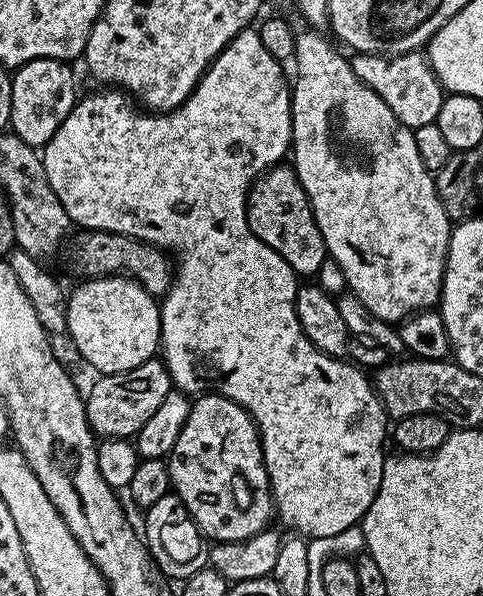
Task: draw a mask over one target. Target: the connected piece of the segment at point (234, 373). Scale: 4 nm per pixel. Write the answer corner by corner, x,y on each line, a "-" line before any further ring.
258,31
239,32
215,57
211,67
195,85
189,99
179,108
158,114
144,114
142,111
139,113
135,112
136,101
128,93
122,90
99,90
103,92
95,92
84,100
83,97
76,99
69,118
61,122
57,134
53,134
51,141
43,145
41,155
49,186
53,186
53,194
57,194
61,206
65,206
72,225
83,230
106,228
108,232
134,236
137,240
144,240
147,244
154,244
156,248
166,250
172,257
179,256
179,264
177,260
177,267
173,272
171,289
162,297
159,314
161,359
167,365
171,383
178,391
188,394
207,394
217,390
218,395
227,396
251,413
251,418
259,430
259,439
263,441
263,461
267,467
267,476
271,480
271,494
278,519
280,516
291,527
292,533
312,538
341,534
343,530
358,525
369,510
373,498
377,498
385,459
383,439
387,440
389,436
389,413
383,406
376,385
371,385
367,381
368,373
362,367
343,358
325,355
304,334
299,315
295,313
297,277
294,270
289,266
289,262
285,262
285,258
281,258
281,254
277,254
277,250
265,246
265,242
261,242
261,238
253,234
247,221
247,197
257,177
268,168
276,167
282,161
279,159
283,155
286,157
292,147
291,88
288,77
283,77
283,68
284,65
266,50

